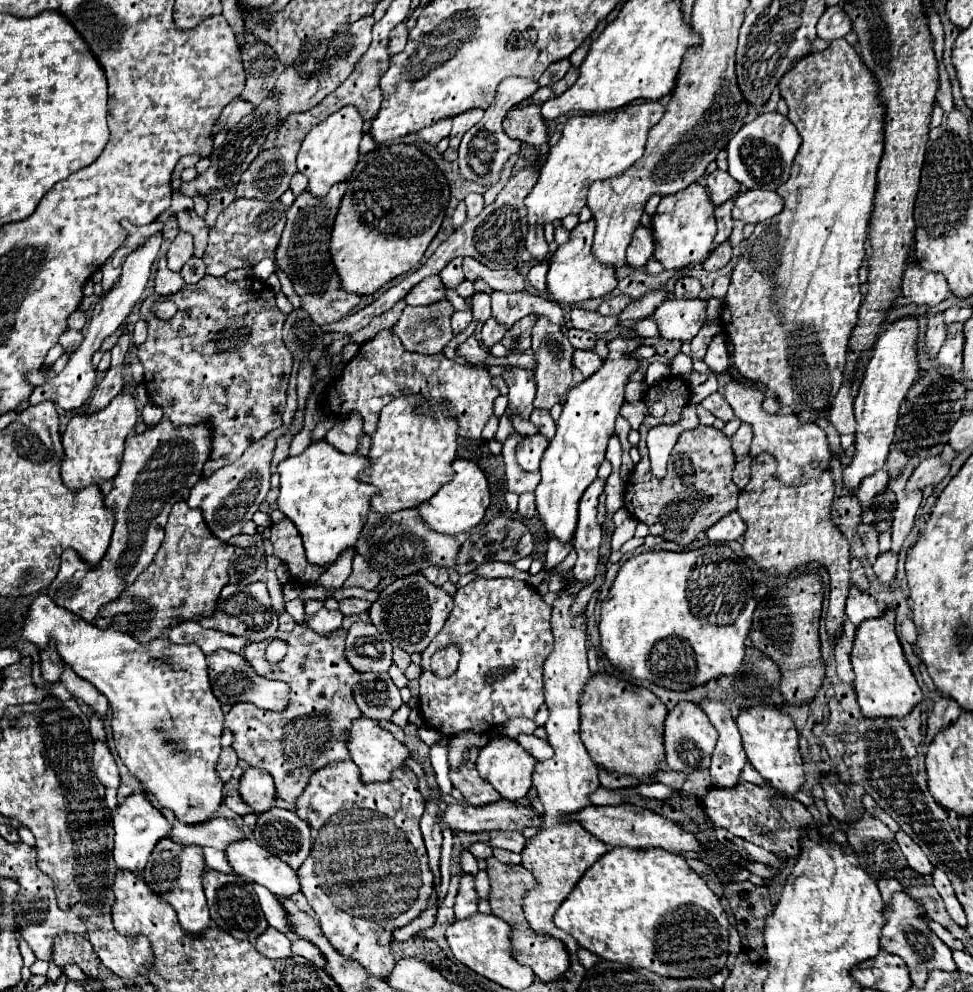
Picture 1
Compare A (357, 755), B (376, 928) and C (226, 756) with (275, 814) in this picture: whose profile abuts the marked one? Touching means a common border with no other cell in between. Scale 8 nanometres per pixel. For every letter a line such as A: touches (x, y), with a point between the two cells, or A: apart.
A: apart
B: touches (309, 834)
C: apart

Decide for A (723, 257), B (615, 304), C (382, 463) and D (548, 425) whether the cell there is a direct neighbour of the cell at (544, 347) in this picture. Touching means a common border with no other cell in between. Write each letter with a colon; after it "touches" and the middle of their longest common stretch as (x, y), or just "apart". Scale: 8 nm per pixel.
A: apart
B: apart
C: apart
D: touches (542, 409)

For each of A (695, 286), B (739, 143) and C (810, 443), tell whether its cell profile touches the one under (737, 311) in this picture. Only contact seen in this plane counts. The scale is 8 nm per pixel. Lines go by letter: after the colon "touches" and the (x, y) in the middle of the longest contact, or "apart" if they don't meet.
A: apart
B: touches (796, 152)
C: touches (798, 418)

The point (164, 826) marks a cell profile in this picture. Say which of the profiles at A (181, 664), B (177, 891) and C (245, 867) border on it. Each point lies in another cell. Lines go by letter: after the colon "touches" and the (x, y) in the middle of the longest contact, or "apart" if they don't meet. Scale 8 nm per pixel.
A: touches (151, 798)
B: touches (152, 851)
C: apart

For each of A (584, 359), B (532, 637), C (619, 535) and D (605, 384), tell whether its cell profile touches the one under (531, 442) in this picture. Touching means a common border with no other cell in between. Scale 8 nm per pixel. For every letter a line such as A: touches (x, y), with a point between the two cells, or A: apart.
A: apart
B: apart
C: apart
D: touches (542, 456)

